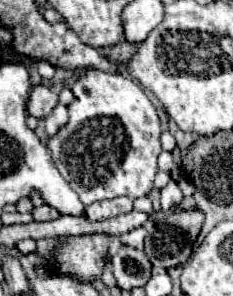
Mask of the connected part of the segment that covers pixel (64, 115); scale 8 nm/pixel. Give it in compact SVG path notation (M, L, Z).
M58 104L58 106L52 110L52 114L44 118L46 134L48 134L48 136L54 136L66 122L68 122L68 110L66 110L66 106Z

